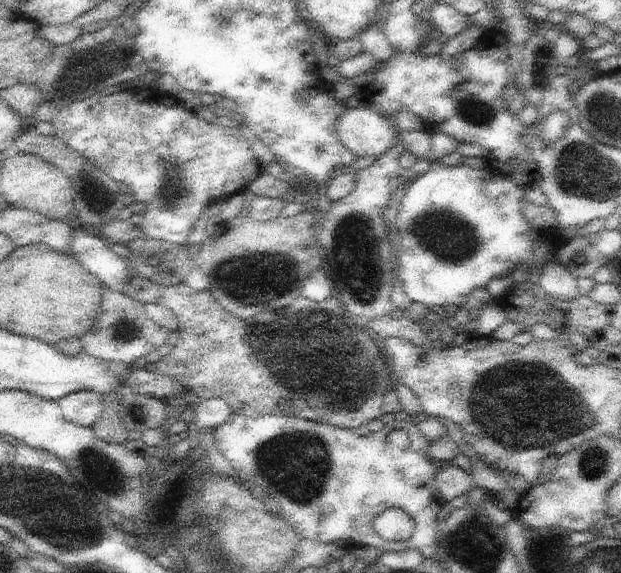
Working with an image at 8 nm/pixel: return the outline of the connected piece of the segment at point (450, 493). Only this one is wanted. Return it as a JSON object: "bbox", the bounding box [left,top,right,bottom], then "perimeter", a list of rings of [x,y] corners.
{"bbox":[434,464,475,504],"perimeter":[[[440,464],[440,470],[434,476],[434,484],[444,504],[454,500],[455,496],[468,494],[475,486],[470,471],[464,471],[452,464],[444,467]]]}

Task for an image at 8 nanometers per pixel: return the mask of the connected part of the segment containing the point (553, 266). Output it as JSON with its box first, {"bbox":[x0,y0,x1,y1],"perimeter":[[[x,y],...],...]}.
{"bbox":[539,256,580,302],"perimeter":[[[552,256],[540,270],[539,284],[555,299],[570,302],[576,296],[580,296],[577,278],[574,278],[566,266],[560,264],[560,258]]]}

